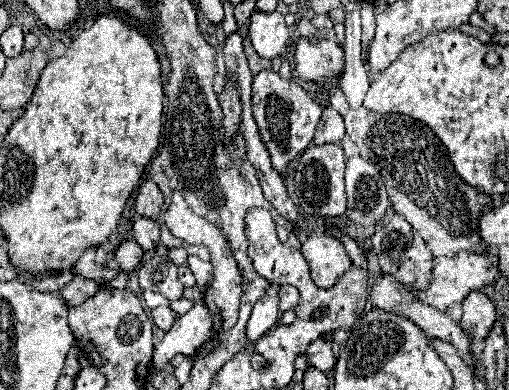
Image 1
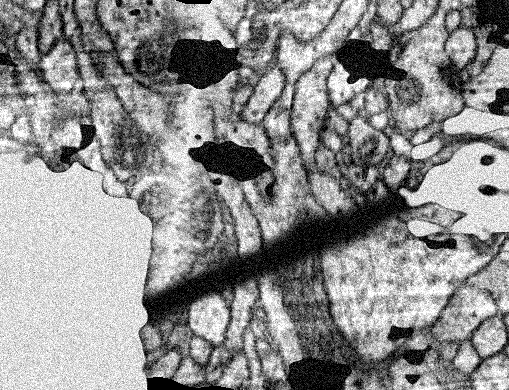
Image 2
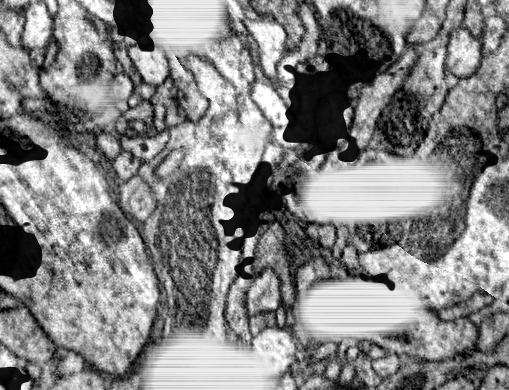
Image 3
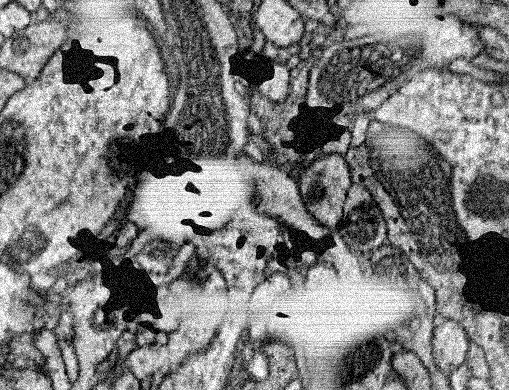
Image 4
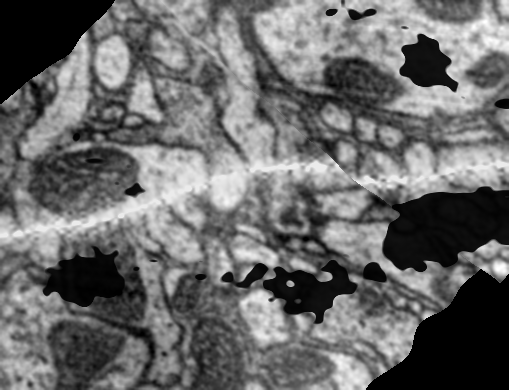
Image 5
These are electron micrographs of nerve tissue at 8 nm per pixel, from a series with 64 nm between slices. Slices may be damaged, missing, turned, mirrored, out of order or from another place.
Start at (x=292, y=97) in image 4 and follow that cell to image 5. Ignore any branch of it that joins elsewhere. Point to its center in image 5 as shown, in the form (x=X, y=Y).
(x=189, y=110)

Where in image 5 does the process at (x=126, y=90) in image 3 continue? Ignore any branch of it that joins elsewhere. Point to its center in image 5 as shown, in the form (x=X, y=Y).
(x=420, y=158)

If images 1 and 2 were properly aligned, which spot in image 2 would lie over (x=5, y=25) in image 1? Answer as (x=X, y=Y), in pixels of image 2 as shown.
(x=467, y=372)

